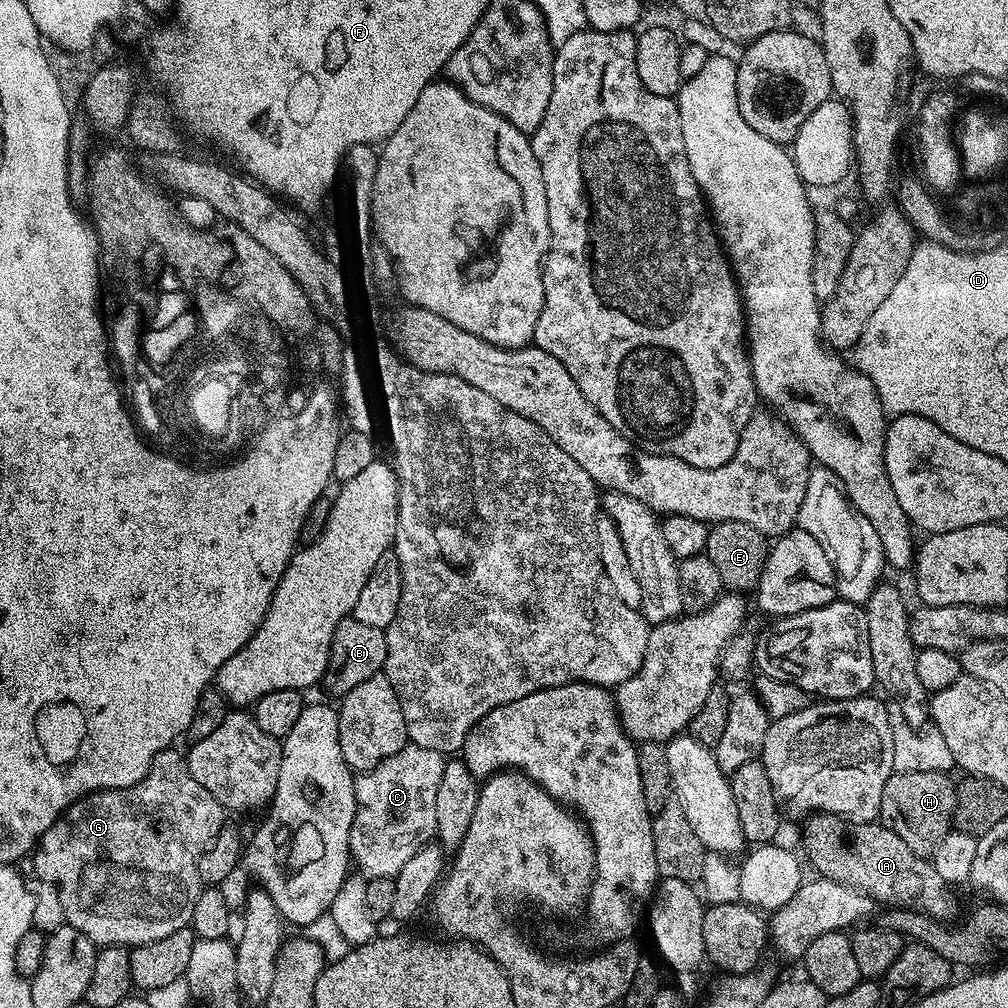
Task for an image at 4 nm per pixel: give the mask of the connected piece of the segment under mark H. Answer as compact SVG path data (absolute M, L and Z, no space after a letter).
M893 771L891 778L886 782L882 790L882 802L880 803L879 823L884 827L894 830L914 854L928 858L932 852L946 838L948 832L953 831L954 806L956 805L956 780L947 772L932 773L902 773Z

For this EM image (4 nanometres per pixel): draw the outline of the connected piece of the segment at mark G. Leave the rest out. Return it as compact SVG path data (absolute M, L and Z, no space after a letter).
M175 747L167 748L160 752L152 760L150 770L142 782L134 786L125 788L102 788L99 792L91 792L88 796L83 796L75 804L71 804L62 815L40 835L39 841L31 853L32 868L35 879L50 882L58 890L58 898L62 898L62 910L67 927L82 930L86 938L90 938L97 946L107 946L110 944L119 944L121 946L135 946L138 944L149 944L158 942L158 938L166 938L174 934L174 930L182 930L189 927L192 923L194 906L198 902L202 891L202 881L198 874L198 858L204 856L204 851L212 845L212 840L226 826L226 809L224 805L202 786L202 782L194 782L194 778L188 769L187 759L183 755L176 753Z

